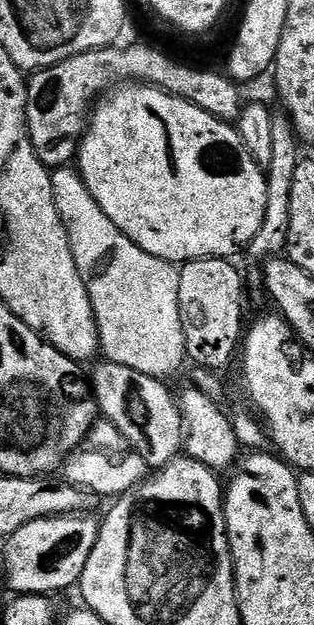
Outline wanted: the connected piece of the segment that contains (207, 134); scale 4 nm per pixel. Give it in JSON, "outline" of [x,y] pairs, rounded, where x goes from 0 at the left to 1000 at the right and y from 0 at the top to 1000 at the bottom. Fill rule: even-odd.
{"outline":[[[462,133],[392,134],[309,163],[248,230],[242,269],[293,318],[318,325],[318,338],[369,357],[376,368],[471,402],[471,408],[545,421],[634,418],[653,411],[742,413],[742,405],[755,398],[780,400],[815,370],[828,370],[841,331],[854,331],[838,266],[809,259],[755,205]]]}

